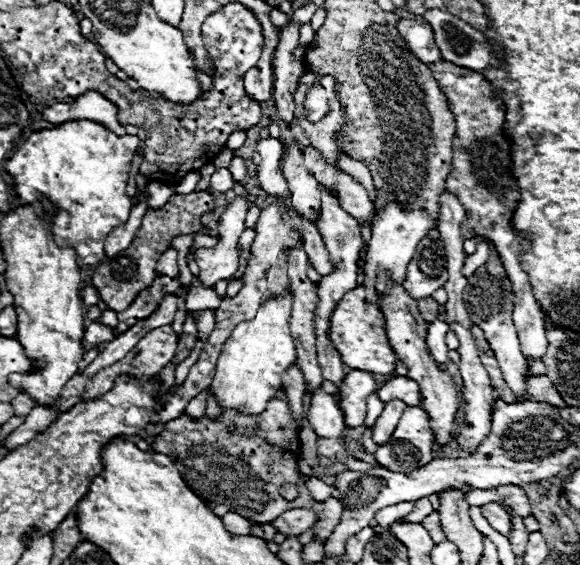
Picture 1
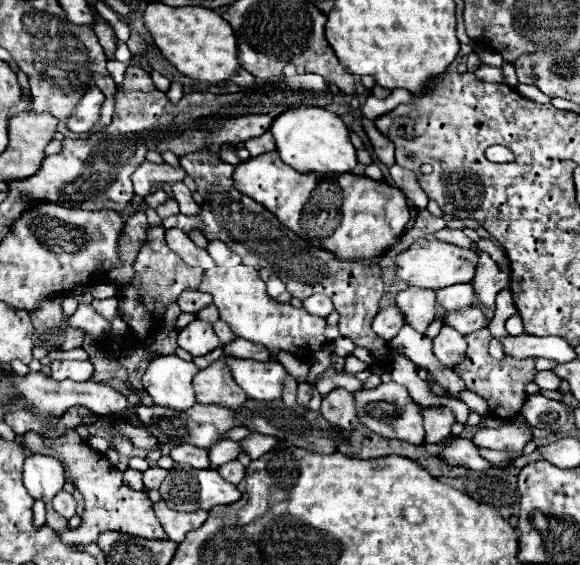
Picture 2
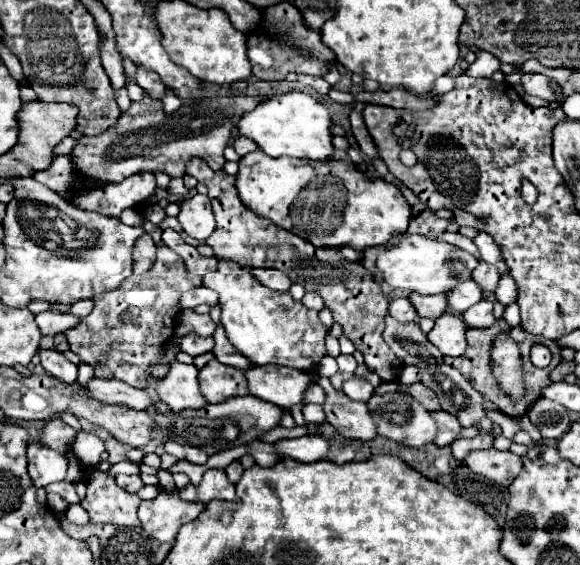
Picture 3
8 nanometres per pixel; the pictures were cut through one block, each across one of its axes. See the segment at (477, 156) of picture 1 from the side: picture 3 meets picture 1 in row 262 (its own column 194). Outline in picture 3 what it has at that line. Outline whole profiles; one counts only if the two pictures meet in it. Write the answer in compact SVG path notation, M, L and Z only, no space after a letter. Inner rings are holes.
M162 490L154 500L146 500L140 504L138 516L142 520L142 528L160 542L174 542L178 528L196 520L204 512L204 504L184 502L176 494Z

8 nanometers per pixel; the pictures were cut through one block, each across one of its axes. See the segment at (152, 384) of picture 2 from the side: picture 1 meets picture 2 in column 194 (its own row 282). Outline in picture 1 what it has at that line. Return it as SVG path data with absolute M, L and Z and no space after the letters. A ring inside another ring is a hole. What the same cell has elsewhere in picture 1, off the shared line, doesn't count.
M388 202L380 212L376 212L376 218L372 222L372 240L368 244L368 260L364 266L364 274L366 274L366 296L370 304L380 306L374 282L376 282L376 270L384 268L390 270L394 276L394 282L404 284L406 278L406 266L412 260L418 242L428 234L430 228L436 228L436 222L428 216L426 210L406 210L396 202Z

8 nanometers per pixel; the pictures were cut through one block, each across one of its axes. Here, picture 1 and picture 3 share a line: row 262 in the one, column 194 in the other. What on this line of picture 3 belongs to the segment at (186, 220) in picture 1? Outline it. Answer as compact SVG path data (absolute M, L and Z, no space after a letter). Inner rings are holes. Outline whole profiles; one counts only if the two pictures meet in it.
M144 94L144 98L140 102L132 102L130 108L118 118L118 122L108 128L106 132L98 134L98 136L82 136L76 140L76 146L72 148L72 164L74 164L74 172L84 178L84 184L88 184L88 188L98 186L98 184L112 184L112 182L120 182L136 172L142 170L162 170L168 176L184 176L184 166L190 158L198 156L204 158L212 170L222 170L224 166L224 148L230 142L232 130L238 126L242 114L254 110L260 102L268 100L268 96L212 96L212 98L202 98L198 102L194 102L192 106L182 106L180 110L166 114L162 108L162 100L152 98L148 94Z

